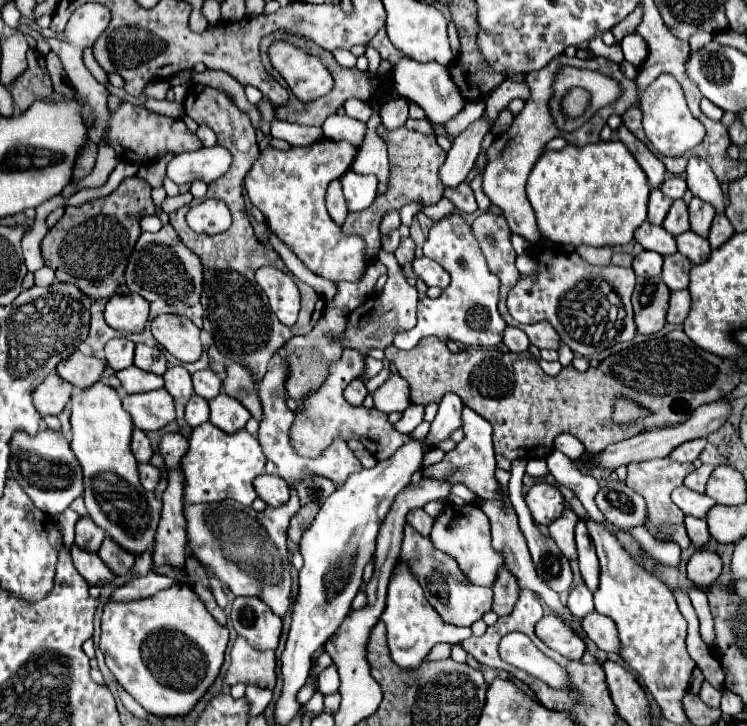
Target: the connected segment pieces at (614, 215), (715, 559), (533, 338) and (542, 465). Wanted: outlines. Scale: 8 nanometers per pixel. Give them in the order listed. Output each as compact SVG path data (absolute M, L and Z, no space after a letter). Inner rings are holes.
M598 141L586 147L566 145L562 151L544 151L528 177L528 199L536 213L538 231L552 243L624 245L646 221L647 177L632 153L620 141Z
M698 549L688 559L688 579L700 589L710 587L722 573L722 559L710 549Z
M546 321L536 323L536 325L520 325L518 323L518 327L528 335L530 343L536 345L538 349L554 349L554 351L560 349L560 337Z
M545 458L528 459L525 473L532 477L544 477L548 475L548 465Z

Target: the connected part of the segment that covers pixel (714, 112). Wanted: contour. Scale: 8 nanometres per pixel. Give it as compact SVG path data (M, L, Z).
M702 99L702 101L700 101L700 107L702 107L702 111L704 111L710 119L716 119L716 121L720 121L720 119L722 119L722 109L720 109L720 107L716 107L712 101Z

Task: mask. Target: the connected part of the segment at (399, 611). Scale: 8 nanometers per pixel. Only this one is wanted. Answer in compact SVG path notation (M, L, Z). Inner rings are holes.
M400 561L396 565L396 571L390 579L388 603L386 603L386 609L382 613L382 621L386 623L386 629L388 629L388 647L390 647L392 659L402 669L416 669L424 661L428 651L440 641L460 643L472 635L470 627L452 627L452 625L442 621L442 617L426 601L418 579L412 575L410 567L404 561Z

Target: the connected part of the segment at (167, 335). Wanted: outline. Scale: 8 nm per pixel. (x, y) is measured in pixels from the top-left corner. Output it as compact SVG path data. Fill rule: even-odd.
M158 315L152 321L156 341L180 361L198 361L202 355L200 329L182 315Z

